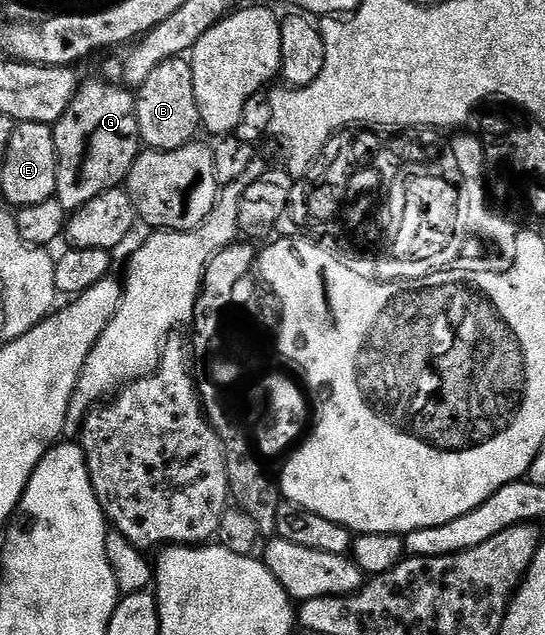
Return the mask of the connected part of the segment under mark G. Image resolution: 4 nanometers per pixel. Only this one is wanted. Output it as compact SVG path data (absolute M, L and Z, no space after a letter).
M84 81L53 126L59 165L54 197L69 212L89 204L101 192L122 187L141 153L135 94L110 81L98 81Z

